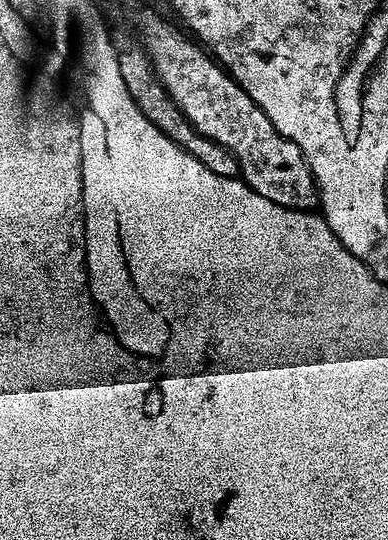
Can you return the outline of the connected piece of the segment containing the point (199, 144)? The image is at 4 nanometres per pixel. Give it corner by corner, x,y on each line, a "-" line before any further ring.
134,45
128,50
120,49
118,56
121,80
125,80
125,88
129,88
129,96
133,96
137,108
141,108
141,112
145,112
146,118
153,124
157,124
157,128
161,132
165,132
165,136
169,136
169,140
173,140
173,144
185,148
185,152
189,152
189,156
201,160
201,164
205,164
205,168
209,168
209,172
217,172
217,176
240,177
239,165
233,152
229,152
224,146
209,140
201,132
197,132
197,128
193,128
191,121
183,115
181,108
177,108
175,101
169,96
169,92
161,84
158,76
155,75
155,69
146,50
142,45

